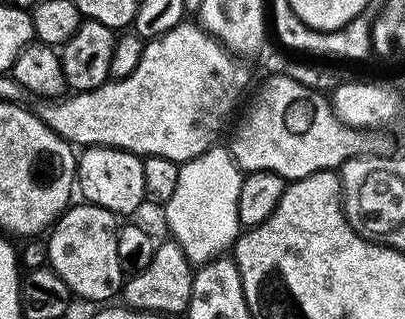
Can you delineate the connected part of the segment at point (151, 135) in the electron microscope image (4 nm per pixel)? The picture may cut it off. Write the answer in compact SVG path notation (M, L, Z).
M183 23L143 44L140 63L127 77L111 79L87 93L74 93L61 99L42 99L36 112L53 133L74 147L103 145L137 153L139 157L163 157L179 163L196 159L219 144L218 136L226 129L230 116L238 109L250 85L250 69L241 56L235 56L225 45L206 32L201 24Z

